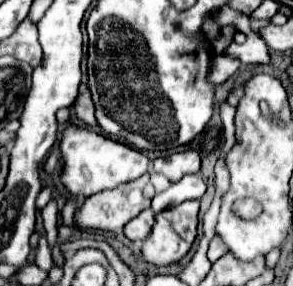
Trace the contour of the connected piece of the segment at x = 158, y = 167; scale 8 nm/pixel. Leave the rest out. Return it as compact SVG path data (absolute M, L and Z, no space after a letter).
M182 151L168 157L158 157L154 161L154 171L164 173L170 181L178 181L188 173L200 171L200 155L196 151Z

